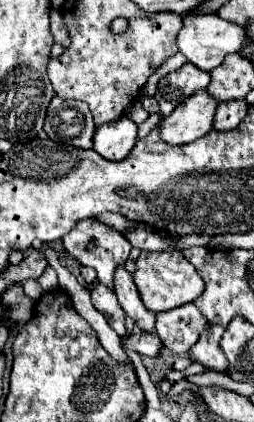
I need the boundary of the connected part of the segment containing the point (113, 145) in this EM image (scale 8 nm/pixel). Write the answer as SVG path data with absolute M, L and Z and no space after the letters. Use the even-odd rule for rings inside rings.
M123 116L117 122L99 126L93 136L93 150L107 160L123 160L137 142L137 124Z

